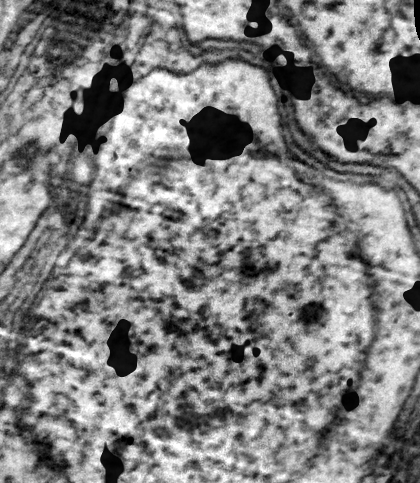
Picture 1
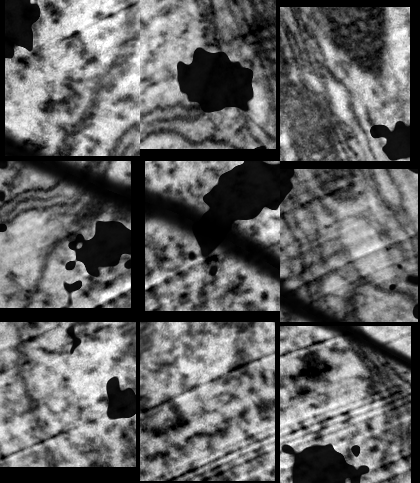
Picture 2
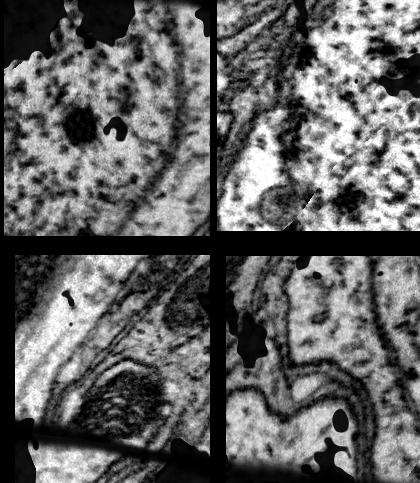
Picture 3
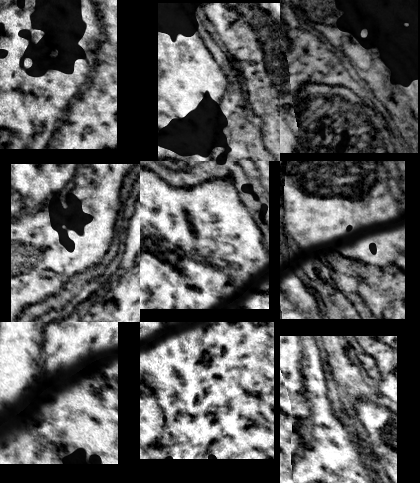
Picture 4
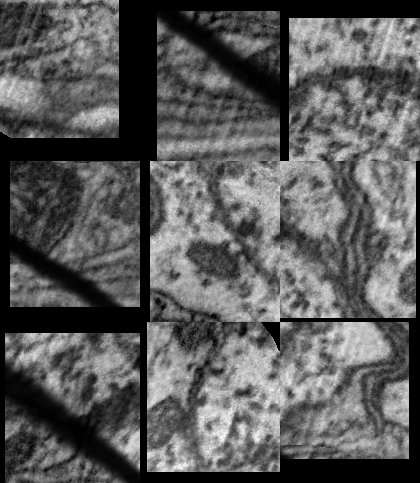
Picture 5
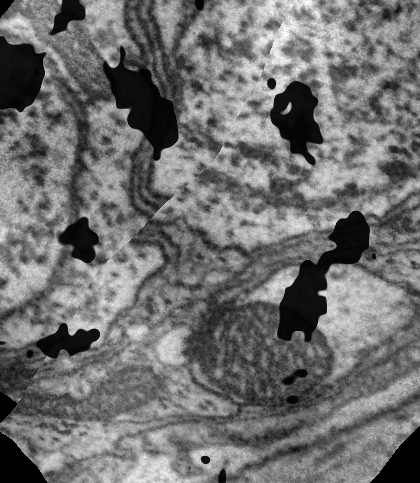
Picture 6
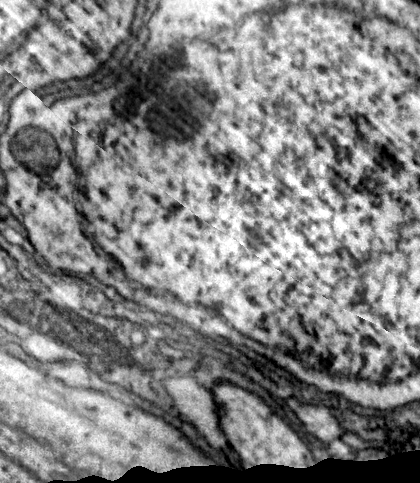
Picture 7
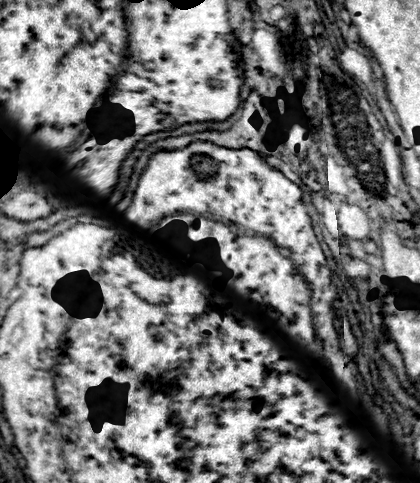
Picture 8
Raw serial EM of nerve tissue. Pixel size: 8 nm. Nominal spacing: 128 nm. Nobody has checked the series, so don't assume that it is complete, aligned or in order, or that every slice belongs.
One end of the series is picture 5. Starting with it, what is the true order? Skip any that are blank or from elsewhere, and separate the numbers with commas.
5, 6, 4, 3, 1, 2, 8, 7

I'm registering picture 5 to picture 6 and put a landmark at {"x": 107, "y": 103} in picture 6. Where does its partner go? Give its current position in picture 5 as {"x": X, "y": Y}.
{"x": 165, "y": 432}

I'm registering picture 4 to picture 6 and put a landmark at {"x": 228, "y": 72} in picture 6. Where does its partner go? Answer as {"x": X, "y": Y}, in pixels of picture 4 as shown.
{"x": 110, "y": 330}

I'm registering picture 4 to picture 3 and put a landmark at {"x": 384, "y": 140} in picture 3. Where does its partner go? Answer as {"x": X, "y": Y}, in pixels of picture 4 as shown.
{"x": 225, "y": 390}

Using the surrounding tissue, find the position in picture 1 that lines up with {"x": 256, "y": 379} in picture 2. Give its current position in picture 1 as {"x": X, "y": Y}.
{"x": 146, "y": 330}

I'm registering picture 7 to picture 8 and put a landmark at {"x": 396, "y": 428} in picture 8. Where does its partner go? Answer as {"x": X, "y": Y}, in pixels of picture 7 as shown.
{"x": 308, "y": 382}

